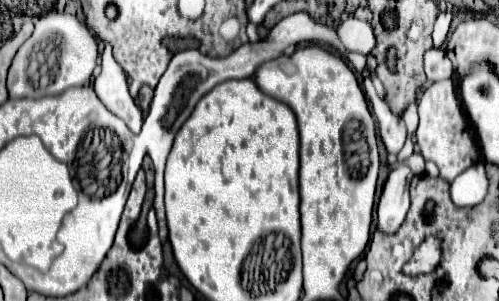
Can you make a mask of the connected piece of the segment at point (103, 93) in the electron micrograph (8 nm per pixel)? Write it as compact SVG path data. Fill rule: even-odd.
M110 46L104 48L100 66L102 66L102 70L94 80L94 90L96 90L98 98L110 112L120 116L134 134L138 134L142 128L142 110L132 100L132 96L126 88L126 76L120 70L120 66L116 64L116 60L112 58Z

